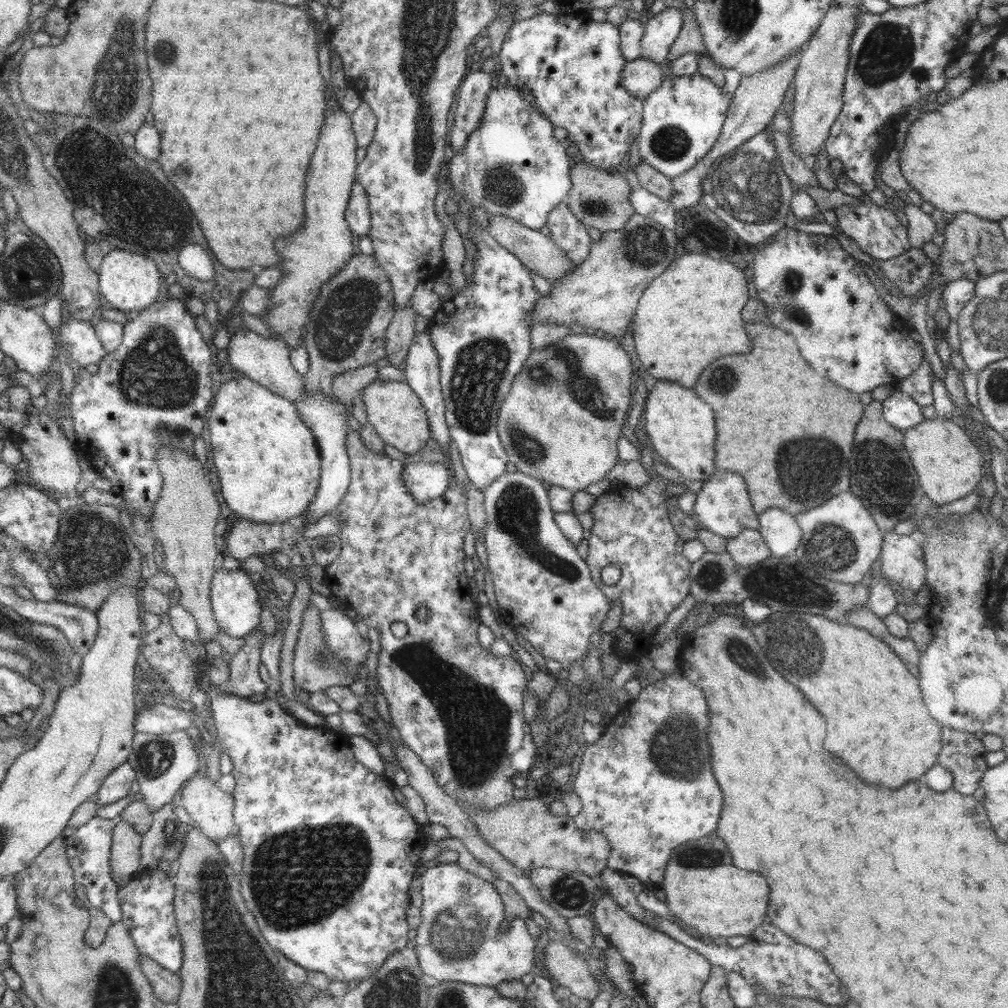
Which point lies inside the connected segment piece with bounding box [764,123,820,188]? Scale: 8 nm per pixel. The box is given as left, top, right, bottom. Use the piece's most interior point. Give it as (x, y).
(799, 170)

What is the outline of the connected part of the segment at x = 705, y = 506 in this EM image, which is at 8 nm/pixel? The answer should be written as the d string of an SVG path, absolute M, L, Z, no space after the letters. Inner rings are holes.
M726 470L713 472L697 493L694 511L694 517L698 518L700 524L728 540L738 536L742 529L759 528L759 514L753 509L745 480L734 472Z

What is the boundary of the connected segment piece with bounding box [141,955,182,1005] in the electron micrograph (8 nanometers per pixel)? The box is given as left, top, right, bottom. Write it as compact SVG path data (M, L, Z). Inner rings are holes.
M141 955L141 969L151 983L153 993L165 1004L177 1002L182 981L178 974L166 970L155 960Z

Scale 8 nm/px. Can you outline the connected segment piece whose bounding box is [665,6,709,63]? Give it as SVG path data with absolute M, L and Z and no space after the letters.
M685 6L682 15L682 30L678 33L674 44L670 46L668 56L666 56L666 62L669 63L671 60L675 60L679 56L688 52L700 52L708 55L706 46L704 46L701 32L699 31L699 24L696 20L694 12Z

